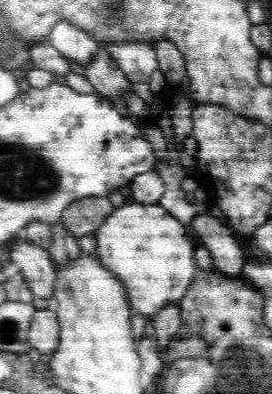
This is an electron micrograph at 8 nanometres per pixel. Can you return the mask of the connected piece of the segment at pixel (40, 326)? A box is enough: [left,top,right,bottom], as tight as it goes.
[28,307,60,358]

